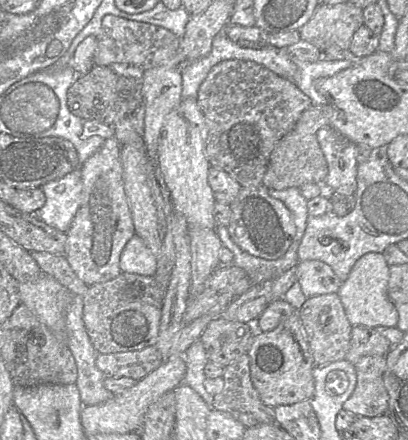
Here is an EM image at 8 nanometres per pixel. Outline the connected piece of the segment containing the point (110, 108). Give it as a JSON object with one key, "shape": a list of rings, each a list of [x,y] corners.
{"shape":[[[95,65],[87,74],[79,76],[67,92],[67,105],[71,113],[82,120],[94,120],[112,126],[131,115],[142,103],[142,79],[118,75],[110,66]]]}

